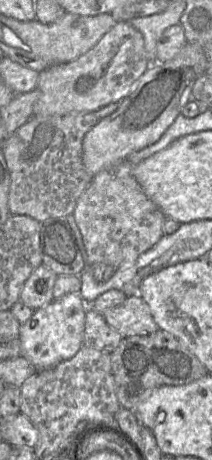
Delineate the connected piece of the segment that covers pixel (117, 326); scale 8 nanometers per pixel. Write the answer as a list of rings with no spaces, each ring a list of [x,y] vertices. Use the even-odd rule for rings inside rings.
[[[132,295],[119,306],[102,313],[107,324],[123,338],[147,336],[159,330],[148,304],[139,295]]]

